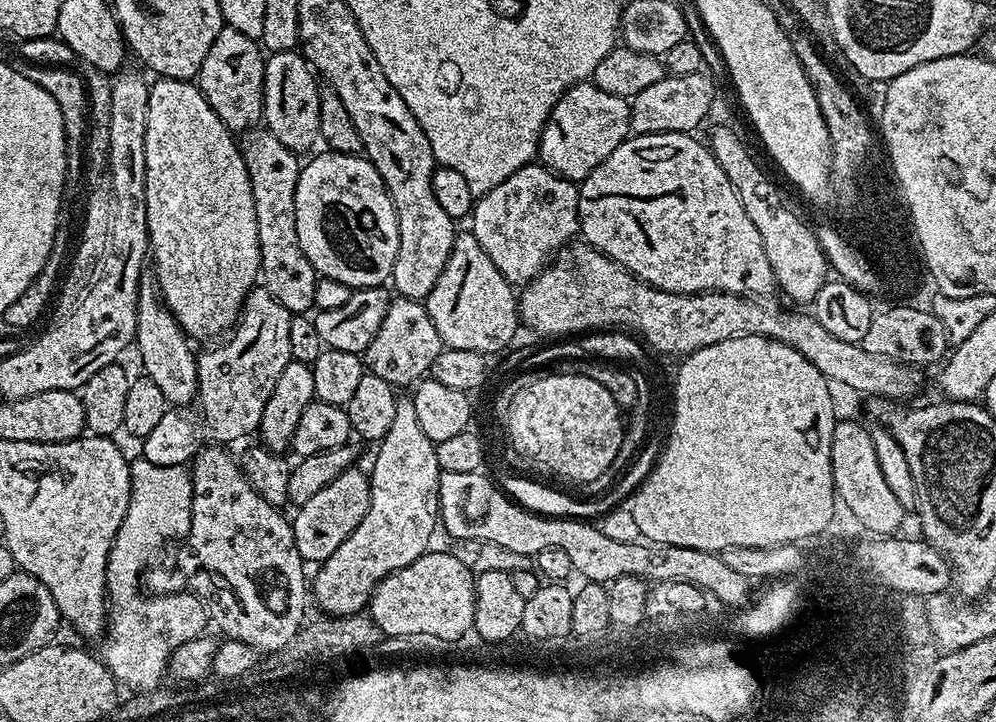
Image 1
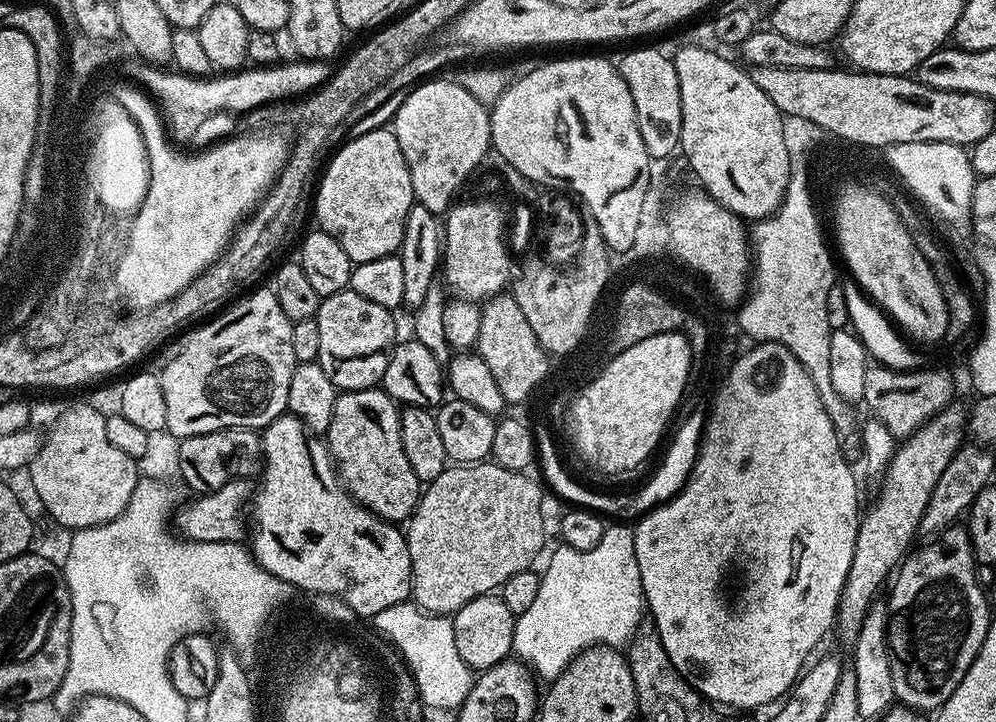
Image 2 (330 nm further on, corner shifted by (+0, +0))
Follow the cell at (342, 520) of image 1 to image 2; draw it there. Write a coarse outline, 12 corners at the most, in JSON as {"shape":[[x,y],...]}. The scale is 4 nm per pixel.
{"shape":[[383,387],[340,392],[326,433],[342,487],[407,521],[422,482]]}

